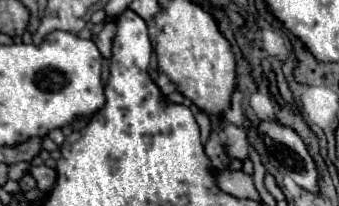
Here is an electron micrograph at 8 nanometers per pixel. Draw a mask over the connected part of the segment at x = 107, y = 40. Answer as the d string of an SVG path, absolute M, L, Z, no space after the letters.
M106 23L104 25L104 29L98 33L98 37L96 37L96 47L98 47L98 51L108 59L110 57L110 53L112 53L112 37L114 37L114 33L116 33L116 25L114 23Z

